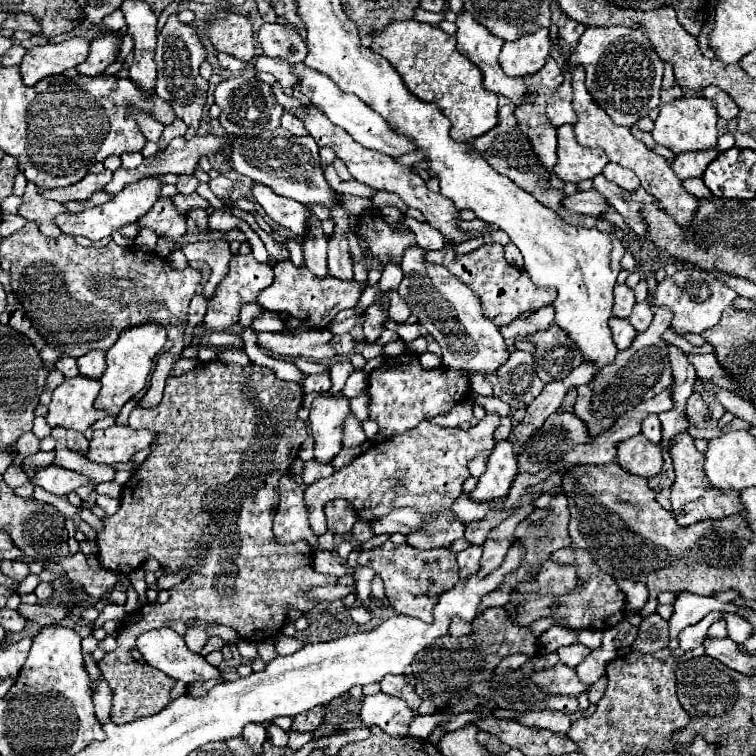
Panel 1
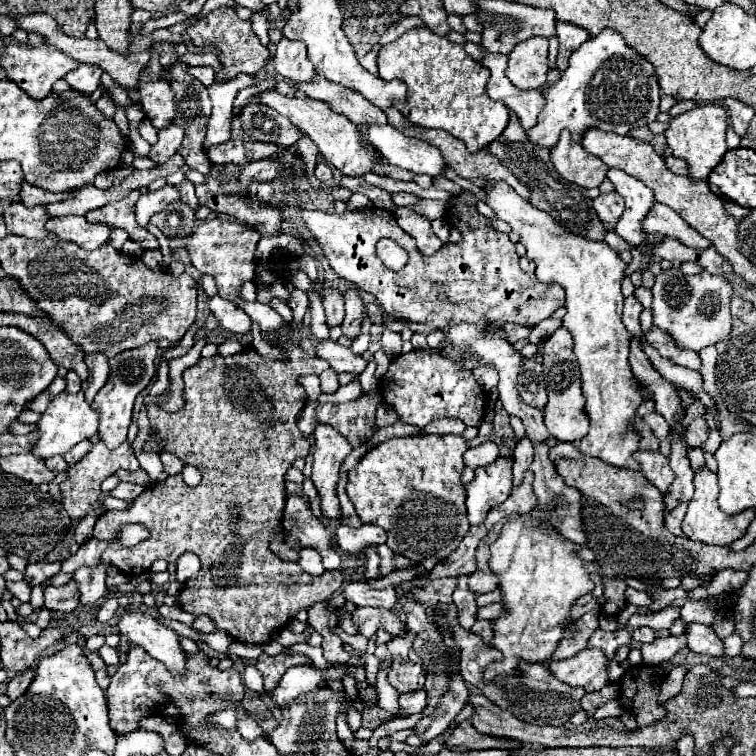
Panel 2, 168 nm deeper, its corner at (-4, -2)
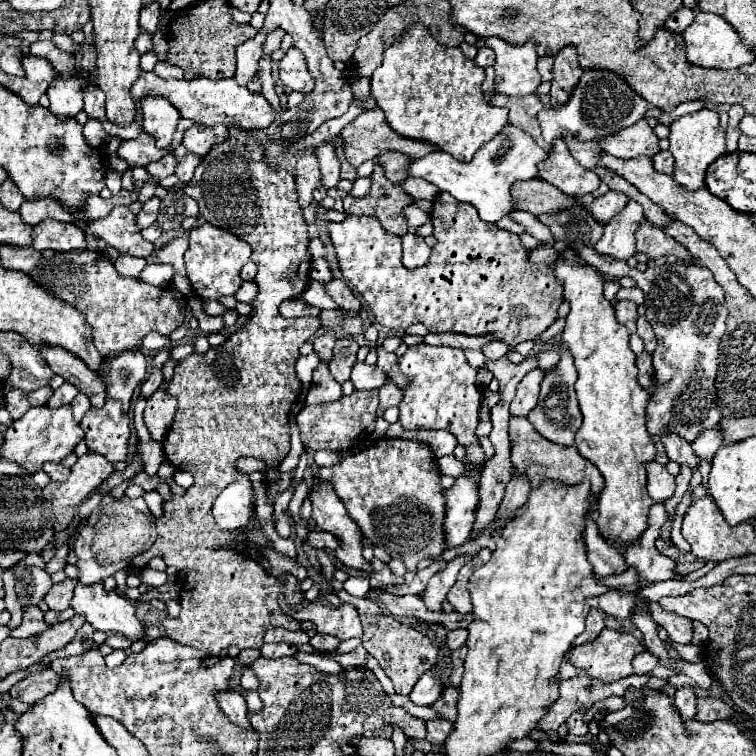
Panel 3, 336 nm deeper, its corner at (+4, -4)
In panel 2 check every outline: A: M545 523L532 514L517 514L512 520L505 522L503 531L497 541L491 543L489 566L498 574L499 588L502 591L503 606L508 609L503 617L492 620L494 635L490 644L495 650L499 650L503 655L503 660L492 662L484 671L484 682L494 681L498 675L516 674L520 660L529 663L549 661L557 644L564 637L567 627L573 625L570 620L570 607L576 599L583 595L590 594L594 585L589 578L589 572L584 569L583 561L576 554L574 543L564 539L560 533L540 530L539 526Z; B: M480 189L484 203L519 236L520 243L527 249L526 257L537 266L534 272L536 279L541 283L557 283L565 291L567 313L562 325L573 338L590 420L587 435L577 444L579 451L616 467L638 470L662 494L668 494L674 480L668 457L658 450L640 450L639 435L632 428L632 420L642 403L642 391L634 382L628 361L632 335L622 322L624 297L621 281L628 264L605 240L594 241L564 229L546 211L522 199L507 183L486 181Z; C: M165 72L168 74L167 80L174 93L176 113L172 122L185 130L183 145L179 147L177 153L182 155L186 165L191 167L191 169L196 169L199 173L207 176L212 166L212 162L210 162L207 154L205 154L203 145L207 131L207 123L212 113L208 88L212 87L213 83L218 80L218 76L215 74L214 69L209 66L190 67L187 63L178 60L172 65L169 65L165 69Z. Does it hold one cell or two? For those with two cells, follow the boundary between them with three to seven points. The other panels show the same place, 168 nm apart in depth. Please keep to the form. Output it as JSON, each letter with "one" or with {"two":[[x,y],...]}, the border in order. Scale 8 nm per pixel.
{"A":"one","B":{"two":[[639,450],[637,449],[631,454],[638,469]]},"C":{"two":[[191,67],[188,71],[207,88]]}}

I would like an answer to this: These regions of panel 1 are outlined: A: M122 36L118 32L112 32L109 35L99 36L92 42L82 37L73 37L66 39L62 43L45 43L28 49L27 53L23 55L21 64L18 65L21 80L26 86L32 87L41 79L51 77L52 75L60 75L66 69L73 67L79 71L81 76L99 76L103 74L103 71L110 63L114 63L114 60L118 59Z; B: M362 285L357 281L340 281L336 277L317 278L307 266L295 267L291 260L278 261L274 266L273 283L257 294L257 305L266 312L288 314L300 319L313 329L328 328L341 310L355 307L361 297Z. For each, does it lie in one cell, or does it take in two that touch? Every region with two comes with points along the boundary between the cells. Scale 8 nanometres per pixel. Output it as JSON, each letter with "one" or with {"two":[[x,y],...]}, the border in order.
{"A":{"two":[[90,42],[86,57],[74,67]]},"B":"one"}

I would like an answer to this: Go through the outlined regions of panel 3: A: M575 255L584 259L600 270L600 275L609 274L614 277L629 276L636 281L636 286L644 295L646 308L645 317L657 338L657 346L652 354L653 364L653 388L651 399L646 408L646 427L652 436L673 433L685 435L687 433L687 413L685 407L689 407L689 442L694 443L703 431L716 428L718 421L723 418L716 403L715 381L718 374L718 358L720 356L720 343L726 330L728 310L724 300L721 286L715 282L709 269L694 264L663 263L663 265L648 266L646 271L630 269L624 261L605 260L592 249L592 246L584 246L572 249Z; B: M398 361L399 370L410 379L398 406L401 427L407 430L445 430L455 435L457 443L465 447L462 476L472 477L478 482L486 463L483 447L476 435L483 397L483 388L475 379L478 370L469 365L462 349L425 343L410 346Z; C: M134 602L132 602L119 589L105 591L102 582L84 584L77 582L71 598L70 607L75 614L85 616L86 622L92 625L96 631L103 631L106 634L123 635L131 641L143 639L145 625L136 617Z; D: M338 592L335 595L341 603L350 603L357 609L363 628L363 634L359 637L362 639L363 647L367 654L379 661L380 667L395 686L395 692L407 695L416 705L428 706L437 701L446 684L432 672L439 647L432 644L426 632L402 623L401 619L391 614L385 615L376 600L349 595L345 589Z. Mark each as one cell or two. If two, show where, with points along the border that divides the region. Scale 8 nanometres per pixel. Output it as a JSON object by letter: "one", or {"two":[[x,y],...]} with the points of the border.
{"A":"one","B":"one","C":"one","D":{"two":[[431,670],[429,669],[416,682],[409,695]]}}

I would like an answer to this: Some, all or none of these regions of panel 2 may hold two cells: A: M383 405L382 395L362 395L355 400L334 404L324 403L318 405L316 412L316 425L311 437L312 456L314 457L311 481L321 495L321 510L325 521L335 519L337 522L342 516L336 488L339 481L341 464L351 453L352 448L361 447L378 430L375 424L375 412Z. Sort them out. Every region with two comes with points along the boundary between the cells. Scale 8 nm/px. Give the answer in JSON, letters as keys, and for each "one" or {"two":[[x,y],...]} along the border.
{"A":{"two":[[316,424],[319,422],[330,424],[348,442],[351,448]]}}

